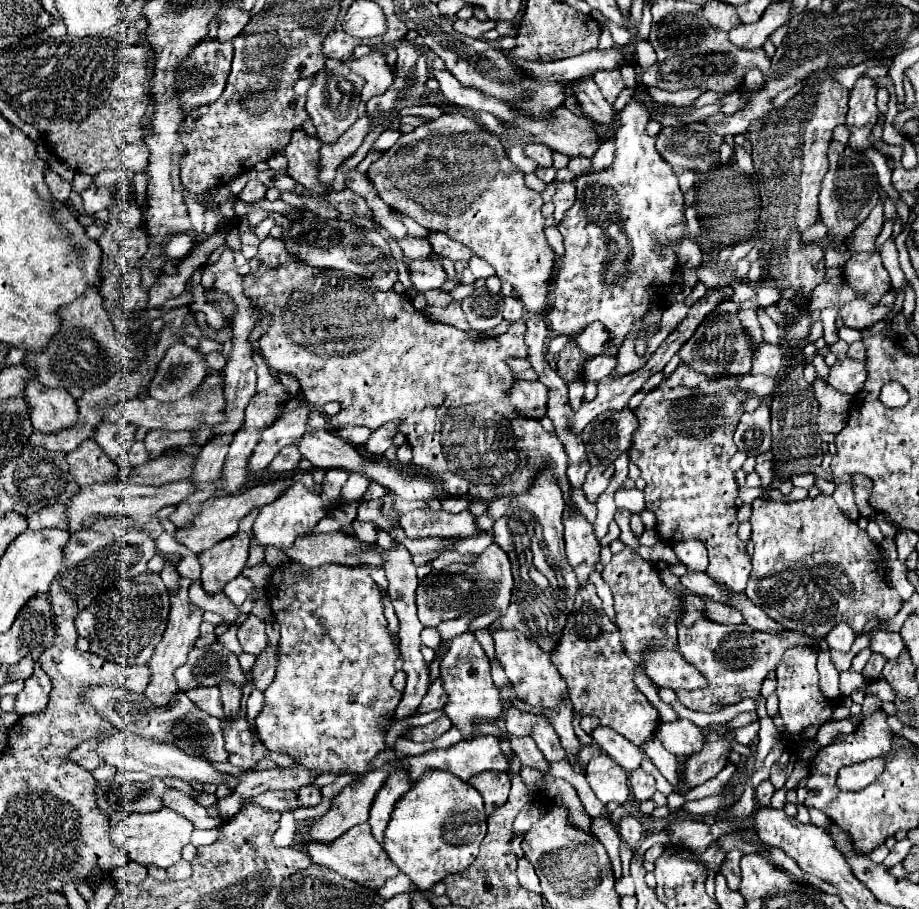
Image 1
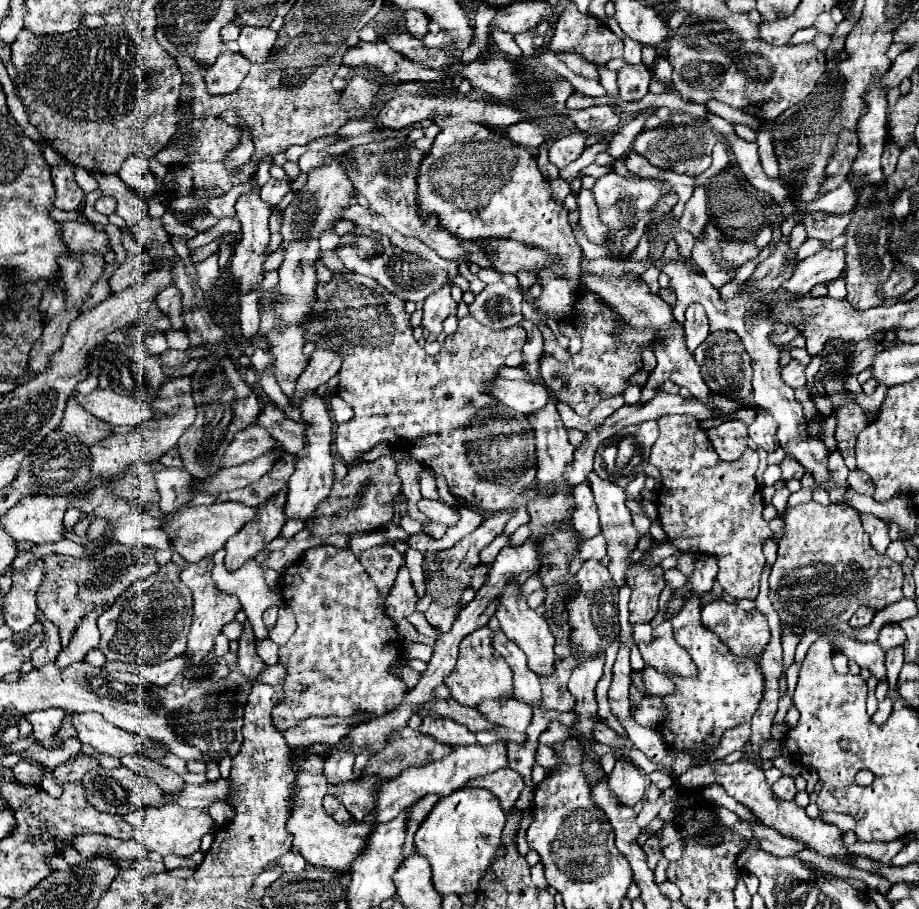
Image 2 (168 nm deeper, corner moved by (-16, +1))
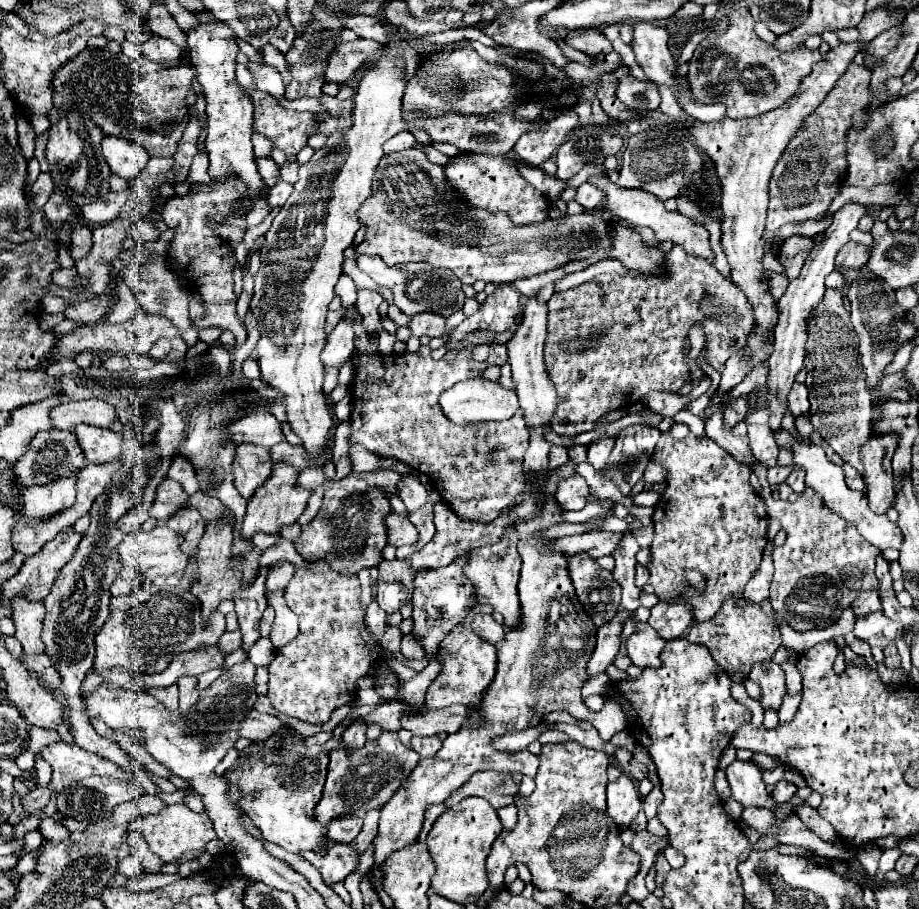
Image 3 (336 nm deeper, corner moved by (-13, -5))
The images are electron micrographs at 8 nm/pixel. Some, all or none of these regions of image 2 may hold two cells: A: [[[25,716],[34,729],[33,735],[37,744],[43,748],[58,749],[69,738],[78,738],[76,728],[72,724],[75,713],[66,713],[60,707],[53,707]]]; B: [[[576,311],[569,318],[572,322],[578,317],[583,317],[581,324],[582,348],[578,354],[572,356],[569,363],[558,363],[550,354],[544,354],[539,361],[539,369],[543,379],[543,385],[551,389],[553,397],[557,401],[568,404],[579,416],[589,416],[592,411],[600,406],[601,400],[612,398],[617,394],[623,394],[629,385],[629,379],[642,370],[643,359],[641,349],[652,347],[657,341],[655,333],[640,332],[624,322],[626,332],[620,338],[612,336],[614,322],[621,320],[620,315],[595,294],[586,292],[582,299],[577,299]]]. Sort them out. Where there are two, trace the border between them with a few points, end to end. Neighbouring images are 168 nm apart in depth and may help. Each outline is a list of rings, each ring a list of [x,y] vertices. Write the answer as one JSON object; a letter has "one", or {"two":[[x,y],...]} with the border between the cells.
{"A":{"two":[[67,713],[54,735],[59,745]]},"B":"one"}

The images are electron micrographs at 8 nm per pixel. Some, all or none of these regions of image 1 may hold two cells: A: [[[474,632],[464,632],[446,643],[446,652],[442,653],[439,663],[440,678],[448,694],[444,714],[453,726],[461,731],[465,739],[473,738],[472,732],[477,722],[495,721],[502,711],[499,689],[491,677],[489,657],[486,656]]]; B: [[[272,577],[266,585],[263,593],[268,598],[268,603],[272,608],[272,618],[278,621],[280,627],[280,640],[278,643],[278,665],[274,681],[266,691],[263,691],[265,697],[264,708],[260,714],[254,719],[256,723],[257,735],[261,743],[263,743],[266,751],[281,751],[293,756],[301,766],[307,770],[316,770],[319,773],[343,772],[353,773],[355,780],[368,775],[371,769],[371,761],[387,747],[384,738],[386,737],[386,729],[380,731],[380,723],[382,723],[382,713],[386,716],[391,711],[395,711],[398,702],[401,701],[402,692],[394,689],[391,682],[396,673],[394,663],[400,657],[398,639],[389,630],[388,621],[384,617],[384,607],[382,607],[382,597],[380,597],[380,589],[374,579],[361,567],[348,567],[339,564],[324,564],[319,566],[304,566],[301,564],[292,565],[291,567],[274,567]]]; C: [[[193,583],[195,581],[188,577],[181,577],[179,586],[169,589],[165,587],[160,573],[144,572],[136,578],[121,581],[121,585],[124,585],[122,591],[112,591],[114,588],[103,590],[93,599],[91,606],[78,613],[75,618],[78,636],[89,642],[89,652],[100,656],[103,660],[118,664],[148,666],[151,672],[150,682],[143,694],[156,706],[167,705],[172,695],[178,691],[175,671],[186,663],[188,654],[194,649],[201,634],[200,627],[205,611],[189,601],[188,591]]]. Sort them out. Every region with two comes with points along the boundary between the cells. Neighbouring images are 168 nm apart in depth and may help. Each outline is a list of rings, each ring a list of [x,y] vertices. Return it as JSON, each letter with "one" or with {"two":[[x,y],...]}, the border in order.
{"A":"one","B":"one","C":{"two":[[170,589],[168,591],[170,607],[167,623],[161,639],[152,651],[147,664]]}}

